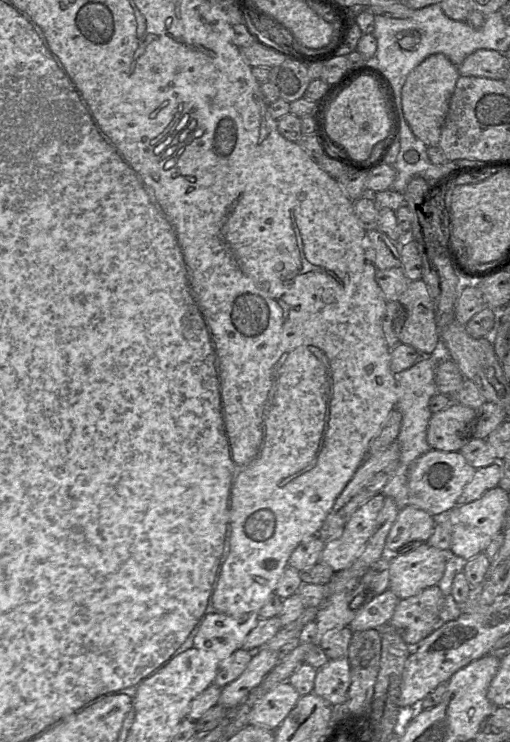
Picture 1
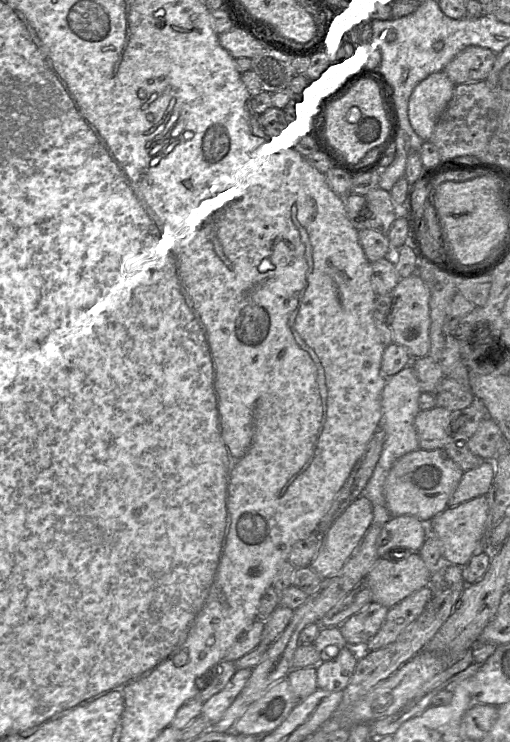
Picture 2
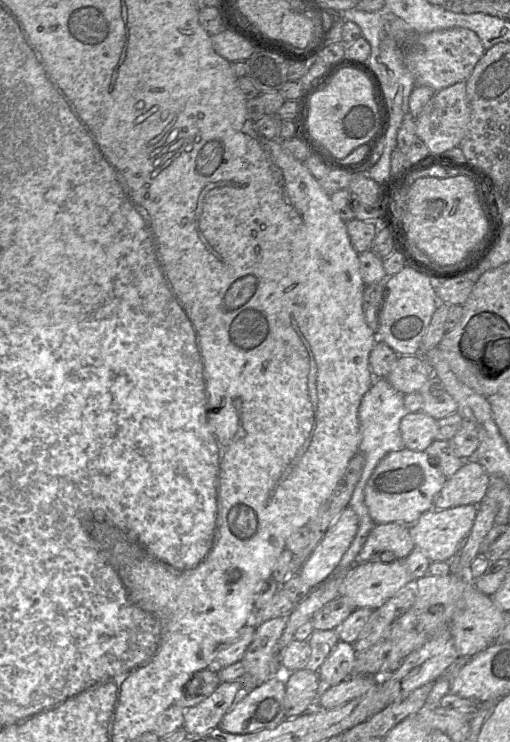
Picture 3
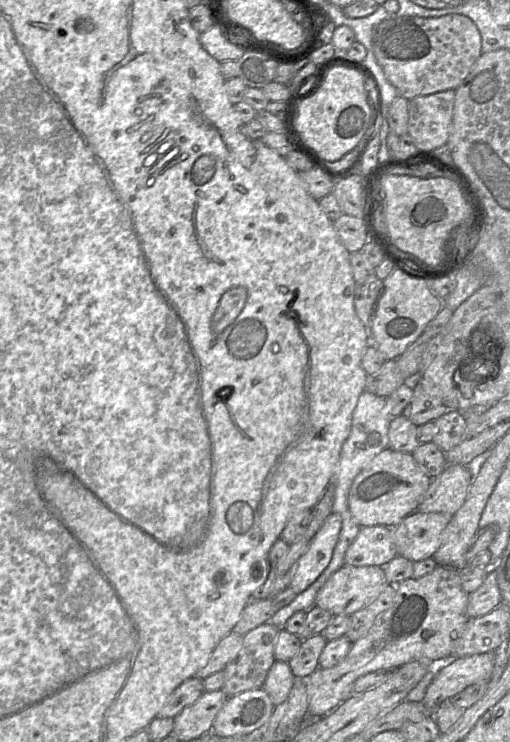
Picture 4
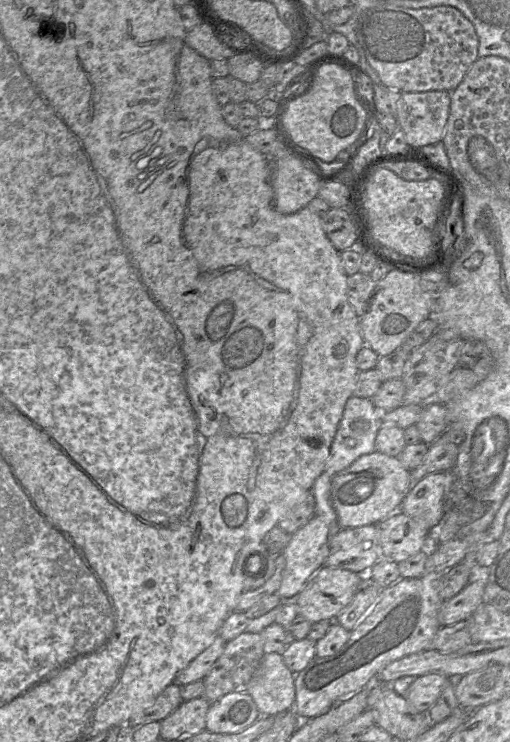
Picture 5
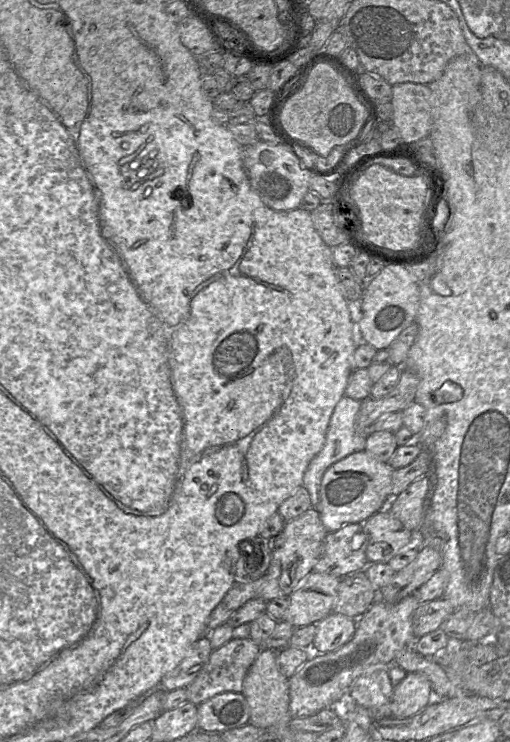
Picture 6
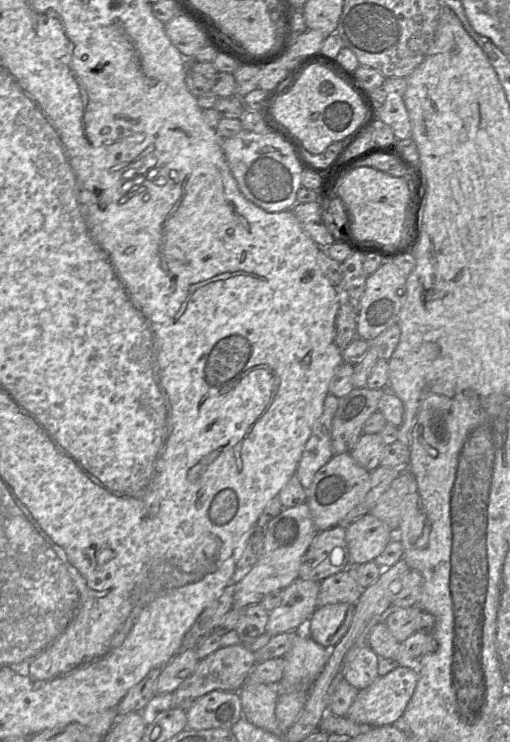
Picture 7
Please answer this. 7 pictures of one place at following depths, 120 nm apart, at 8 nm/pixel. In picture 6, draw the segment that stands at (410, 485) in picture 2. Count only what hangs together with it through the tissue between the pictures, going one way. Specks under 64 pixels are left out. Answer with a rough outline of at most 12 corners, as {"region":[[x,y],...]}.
{"region":[[366,451],[325,472],[314,507],[328,532],[391,499],[394,468]]}

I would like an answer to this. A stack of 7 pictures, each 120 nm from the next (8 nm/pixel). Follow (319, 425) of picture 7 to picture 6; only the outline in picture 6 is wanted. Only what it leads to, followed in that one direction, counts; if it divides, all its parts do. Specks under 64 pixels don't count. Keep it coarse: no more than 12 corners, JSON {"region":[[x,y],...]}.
{"region":[[344,395],[334,408],[325,444],[303,477],[312,507],[320,503],[327,469],[365,451],[361,401]]}

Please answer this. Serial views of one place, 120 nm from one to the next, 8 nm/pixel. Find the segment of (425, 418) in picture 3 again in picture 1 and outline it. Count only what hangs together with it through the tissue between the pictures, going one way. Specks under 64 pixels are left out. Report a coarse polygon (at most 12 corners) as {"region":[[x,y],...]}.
{"region":[[451,402],[432,413],[427,442],[458,452],[471,438],[476,409]]}

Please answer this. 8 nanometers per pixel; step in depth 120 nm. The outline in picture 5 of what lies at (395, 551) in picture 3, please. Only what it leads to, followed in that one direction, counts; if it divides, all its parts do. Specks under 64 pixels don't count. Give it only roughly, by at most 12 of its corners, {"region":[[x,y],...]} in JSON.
{"region":[[376,525],[341,529],[327,567],[368,573],[381,559]]}

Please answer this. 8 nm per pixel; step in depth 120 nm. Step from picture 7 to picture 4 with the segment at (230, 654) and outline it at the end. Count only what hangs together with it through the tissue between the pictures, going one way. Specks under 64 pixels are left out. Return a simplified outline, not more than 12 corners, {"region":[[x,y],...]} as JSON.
{"region":[[264,623],[243,636],[224,668],[228,697],[262,688],[280,628]]}

